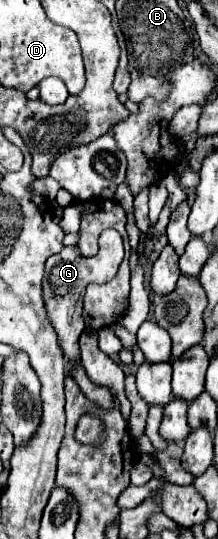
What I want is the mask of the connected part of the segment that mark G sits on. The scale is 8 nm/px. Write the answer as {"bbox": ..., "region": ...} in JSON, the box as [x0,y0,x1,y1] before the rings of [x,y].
{"bbox":[42,229,124,360],"region":[[[107,229],[102,232],[98,244],[98,254],[91,258],[82,256],[78,246],[66,246],[62,252],[52,254],[46,260],[46,276],[44,276],[44,282],[42,282],[46,310],[48,310],[50,322],[56,326],[56,332],[58,332],[64,356],[66,358],[74,358],[74,360],[80,356],[78,338],[80,338],[82,330],[86,328],[84,318],[82,318],[82,300],[84,300],[86,286],[90,282],[104,284],[106,280],[110,280],[112,276],[116,275],[119,265],[124,258],[123,240],[116,230]]]}

